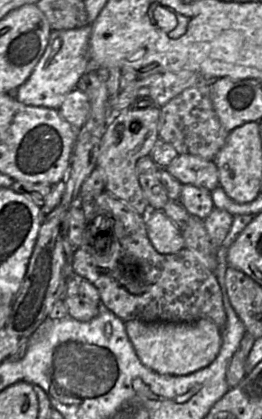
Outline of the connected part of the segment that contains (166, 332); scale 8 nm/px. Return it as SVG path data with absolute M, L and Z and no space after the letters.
M129 320L125 329L141 363L165 375L188 375L208 366L221 347L221 329L211 320L193 322L145 322Z

